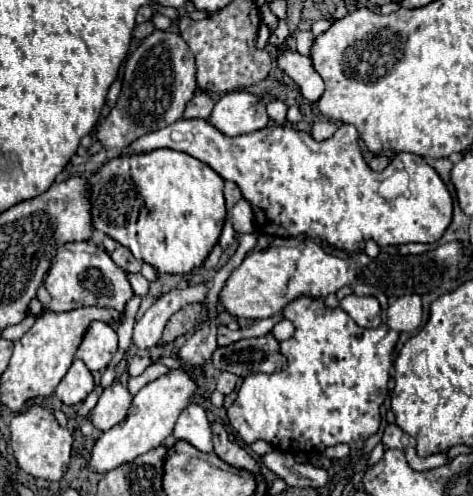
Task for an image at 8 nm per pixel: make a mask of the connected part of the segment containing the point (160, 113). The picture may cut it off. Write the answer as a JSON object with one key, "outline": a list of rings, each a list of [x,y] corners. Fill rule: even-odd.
{"outline":[[[153,31],[127,59],[125,63],[125,75],[123,75],[123,89],[121,95],[117,99],[117,103],[113,105],[111,113],[97,125],[97,139],[101,143],[103,149],[109,151],[109,155],[121,153],[123,149],[127,149],[135,139],[153,133],[157,129],[163,129],[175,121],[179,121],[185,113],[187,103],[195,97],[197,93],[197,67],[195,67],[195,57],[193,53],[187,49],[187,43],[177,35],[177,33],[169,33],[169,31]]]}

